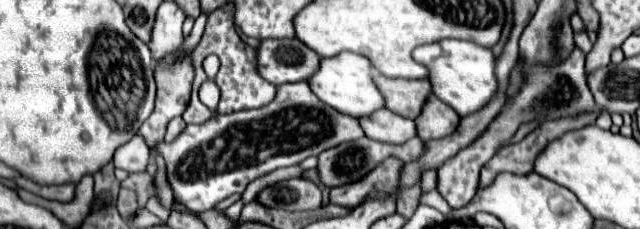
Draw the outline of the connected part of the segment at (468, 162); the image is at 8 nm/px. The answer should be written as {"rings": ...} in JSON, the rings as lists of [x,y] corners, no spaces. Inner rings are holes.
{"rings":[[[575,46],[567,60],[557,64],[557,68],[525,68],[529,72],[529,80],[525,80],[525,88],[521,88],[521,96],[509,104],[509,108],[501,108],[501,112],[493,118],[493,124],[485,128],[483,136],[477,136],[469,148],[463,148],[453,156],[453,160],[445,162],[437,170],[437,192],[447,200],[451,208],[465,206],[479,188],[479,170],[493,158],[493,154],[505,146],[513,134],[519,130],[521,124],[527,122],[549,122],[559,120],[561,116],[575,116],[577,112],[593,112],[597,106],[593,100],[593,94],[587,86],[587,74],[585,74],[585,54]]]}

